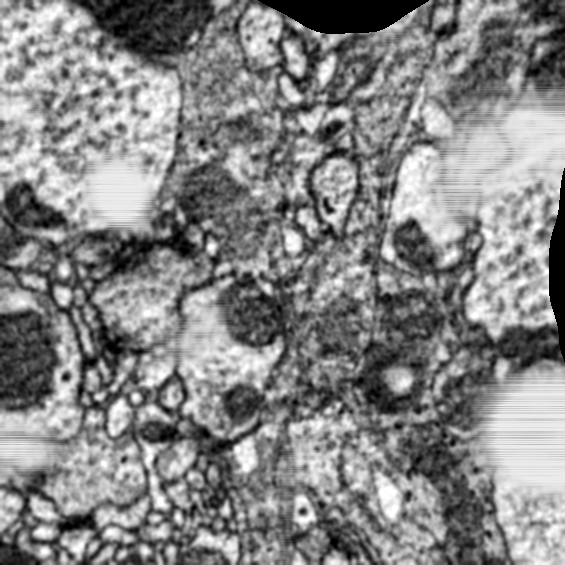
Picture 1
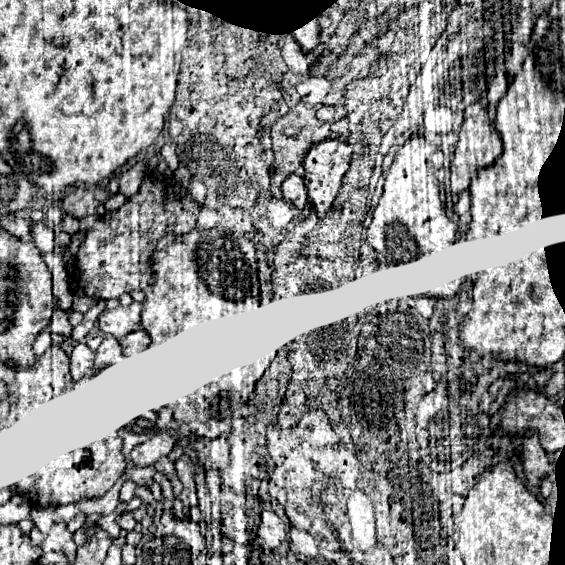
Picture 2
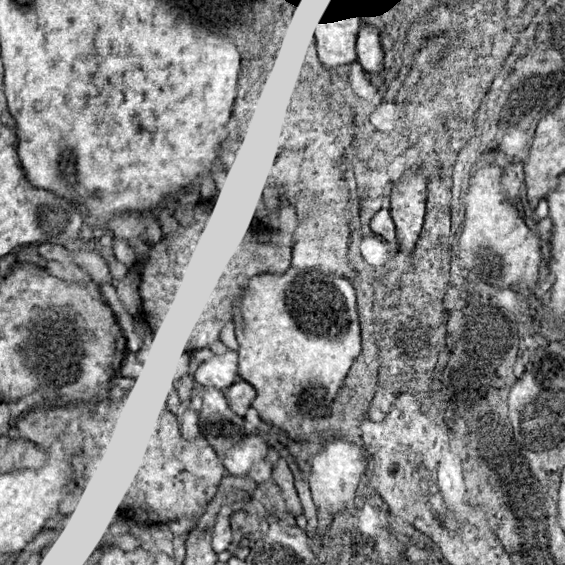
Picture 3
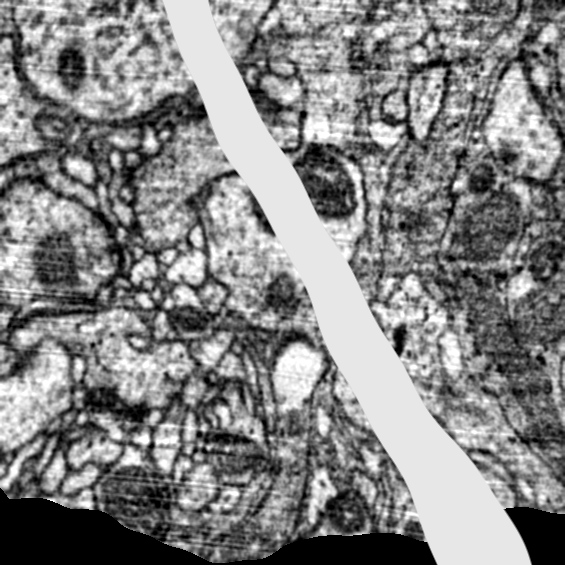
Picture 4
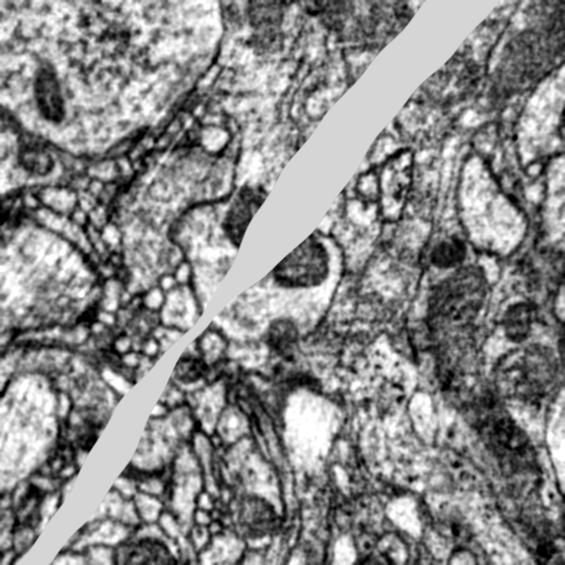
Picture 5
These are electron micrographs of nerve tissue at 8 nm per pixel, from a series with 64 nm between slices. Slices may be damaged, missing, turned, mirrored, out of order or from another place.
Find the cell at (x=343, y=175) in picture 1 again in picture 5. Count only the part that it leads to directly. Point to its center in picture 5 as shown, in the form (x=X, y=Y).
(x=395, y=176)

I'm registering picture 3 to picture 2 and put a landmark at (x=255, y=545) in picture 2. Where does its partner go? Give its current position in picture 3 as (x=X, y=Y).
(x=360, y=541)

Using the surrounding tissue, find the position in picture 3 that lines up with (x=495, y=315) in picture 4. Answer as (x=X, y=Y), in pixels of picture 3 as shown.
(x=499, y=425)

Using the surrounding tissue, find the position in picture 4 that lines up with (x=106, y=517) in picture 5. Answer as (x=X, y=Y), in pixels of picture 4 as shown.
(x=94, y=453)

